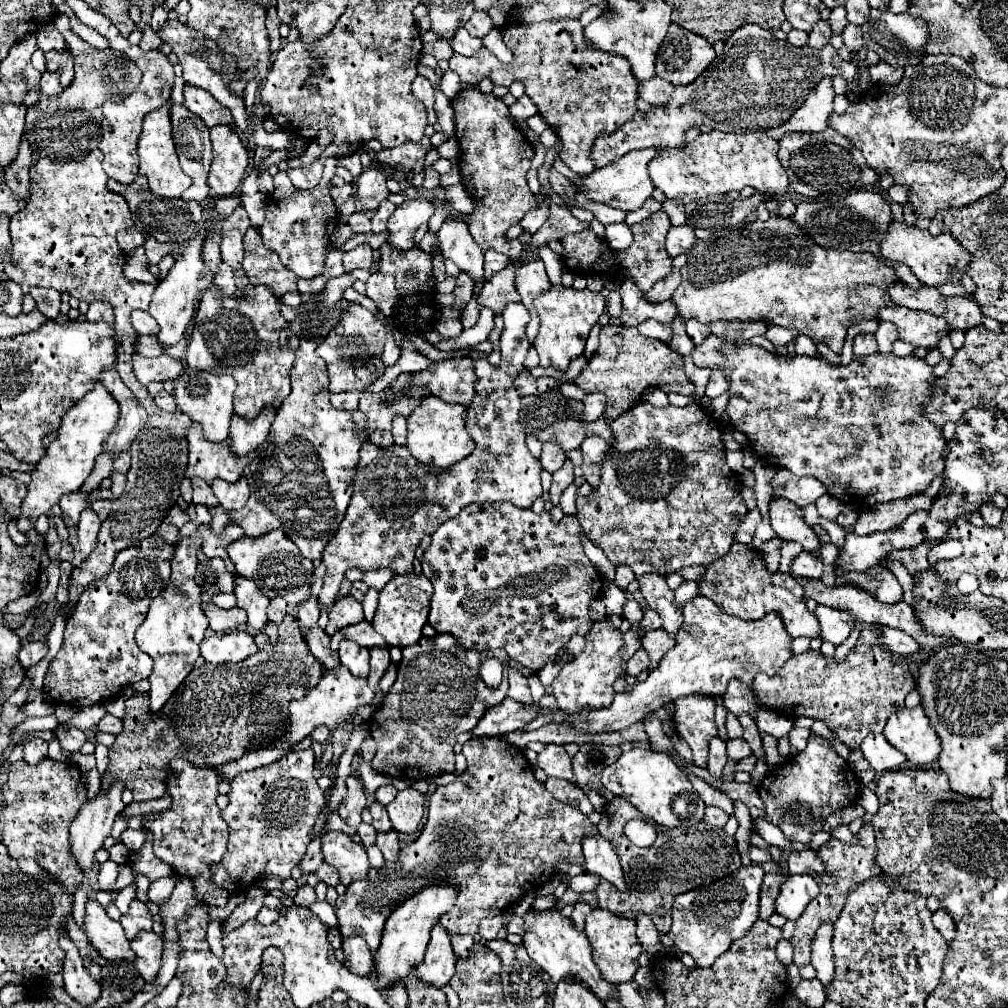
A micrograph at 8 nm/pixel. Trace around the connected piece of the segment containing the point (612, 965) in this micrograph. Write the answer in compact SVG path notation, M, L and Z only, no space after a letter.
M593 909L585 921L585 935L593 947L593 961L601 971L601 977L609 983L623 983L631 981L639 963L637 957L643 951L637 935L635 935L635 921L627 917L619 917L607 909Z

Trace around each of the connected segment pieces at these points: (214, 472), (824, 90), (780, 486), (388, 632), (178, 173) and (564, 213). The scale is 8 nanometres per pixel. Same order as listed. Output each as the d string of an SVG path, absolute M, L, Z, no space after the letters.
M191 423L187 429L187 443L189 443L189 463L185 469L185 477L201 477L211 483L215 477L235 483L243 469L255 459L257 451L247 457L237 457L229 451L229 441L223 443L209 443L203 437L201 425Z
M823 77L819 85L809 93L805 103L791 115L791 119L775 129L767 129L765 133L769 137L781 139L787 131L799 131L799 133L819 133L827 129L827 117L833 113L833 85L831 77Z
M777 469L771 479L773 497L791 499L799 507L807 507L815 503L821 495L825 495L825 487L815 477L795 477L789 469Z
M407 573L407 575L395 575L381 591L379 591L379 607L373 619L373 629L385 637L385 641L393 647L407 647L419 641L421 629L427 623L429 617L429 601L431 601L433 585L431 581L421 573Z
M169 105L151 111L145 121L143 121L143 131L139 135L139 147L137 147L137 155L139 155L139 175L145 175L149 179L149 189L153 195L157 197L181 197L181 193L191 185L191 177L187 173L183 173L177 153L175 153L175 143L171 137L171 123L169 123Z
M547 199L547 205L549 205L549 219L547 219L547 223L531 237L531 243L525 247L525 253L529 253L529 257L541 245L547 245L549 241L553 241L553 239L561 241L563 237L567 237L571 233L585 231L589 227L589 223L583 223L577 217L573 217L569 207L555 205L551 199Z

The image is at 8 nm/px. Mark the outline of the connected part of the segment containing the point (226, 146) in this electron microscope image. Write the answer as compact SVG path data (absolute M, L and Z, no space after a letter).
M215 125L211 129L213 161L209 169L209 187L215 197L229 197L239 193L239 185L249 167L249 155L239 135L229 125Z

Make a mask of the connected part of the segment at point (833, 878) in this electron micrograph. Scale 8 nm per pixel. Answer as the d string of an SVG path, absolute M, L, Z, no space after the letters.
M865 825L857 837L861 839L863 845L851 845L851 843L843 843L843 841L837 841L837 839L831 839L829 843L825 843L817 855L825 861L827 865L827 871L817 875L817 883L821 887L821 893L807 905L805 913L797 919L797 927L795 927L795 935L791 937L791 945L795 949L795 957L793 957L793 963L797 967L803 967L809 963L809 955L811 955L811 939L815 935L815 929L823 923L823 921L835 921L843 909L843 903L847 899L847 895L857 887L857 883L873 877L873 875L879 875L879 867L875 865L875 839L873 839L873 827L871 825Z

